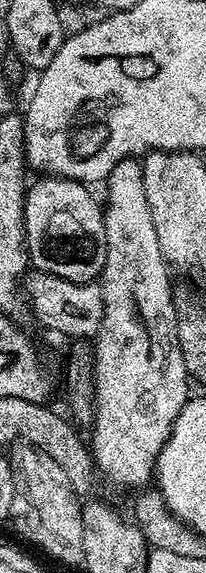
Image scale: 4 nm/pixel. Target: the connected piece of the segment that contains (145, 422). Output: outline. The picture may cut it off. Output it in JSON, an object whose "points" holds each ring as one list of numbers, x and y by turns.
{"points":[[136,159,120,161,110,171,106,182,108,202,103,202,106,227,106,263,102,274,104,314,94,338,93,383,94,416,90,452,95,468,100,469,116,485,132,489,153,480,156,457,162,451,174,419,190,400,190,378,182,359,182,347,176,334,177,302,172,302,172,283,168,279,170,266,158,247,158,231,150,219,146,203,146,187,142,183,142,164]]}

